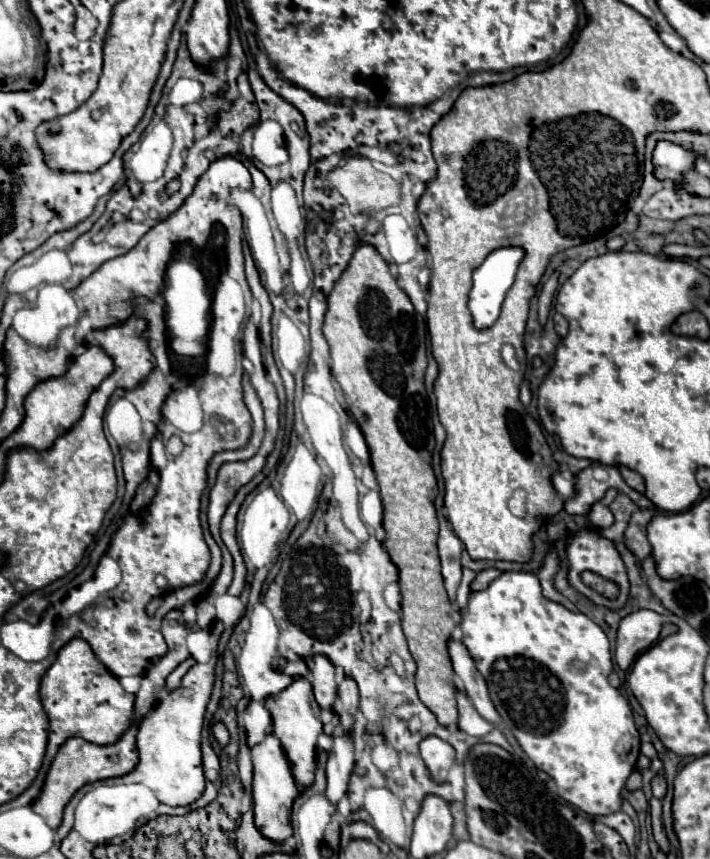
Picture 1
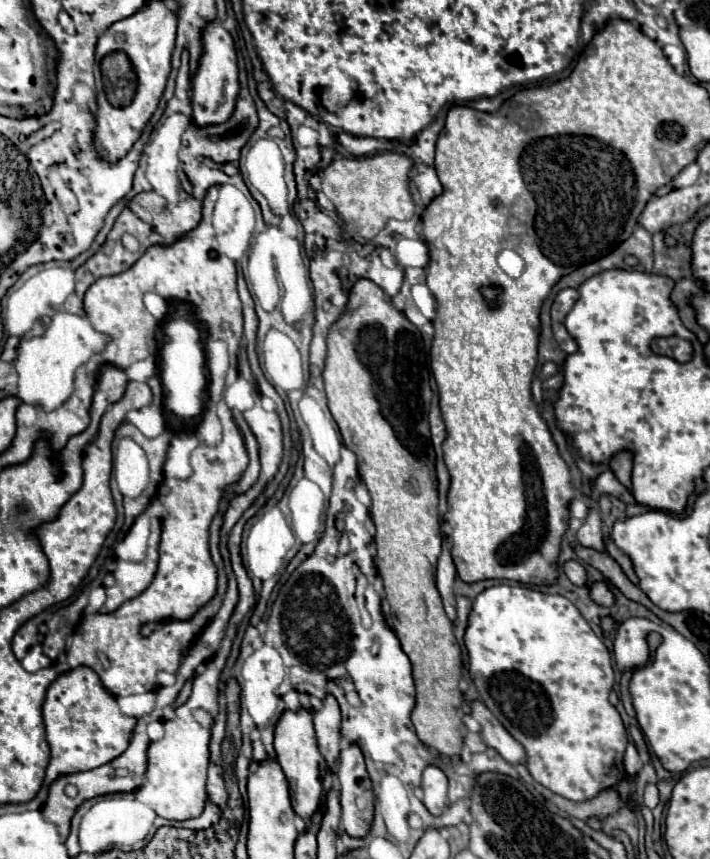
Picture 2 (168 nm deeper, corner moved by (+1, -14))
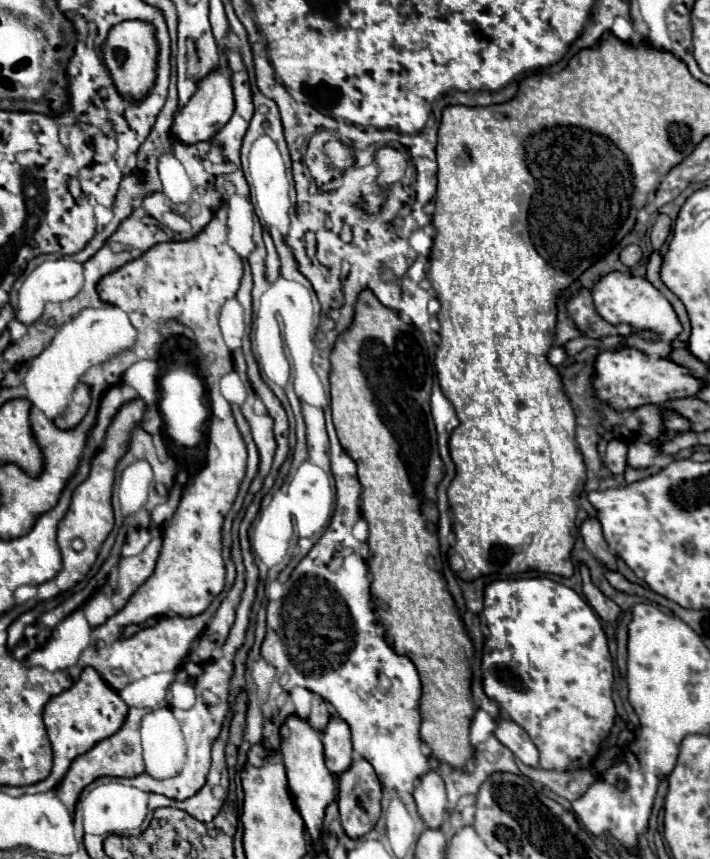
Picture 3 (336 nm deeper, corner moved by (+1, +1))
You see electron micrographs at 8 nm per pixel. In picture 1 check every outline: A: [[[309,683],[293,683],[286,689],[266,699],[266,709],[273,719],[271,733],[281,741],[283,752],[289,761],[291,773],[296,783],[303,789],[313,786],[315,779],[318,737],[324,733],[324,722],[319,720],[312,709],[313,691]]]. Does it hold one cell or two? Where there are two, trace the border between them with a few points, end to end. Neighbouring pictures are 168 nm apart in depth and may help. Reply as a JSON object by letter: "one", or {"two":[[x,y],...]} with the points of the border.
{"A":"one"}

